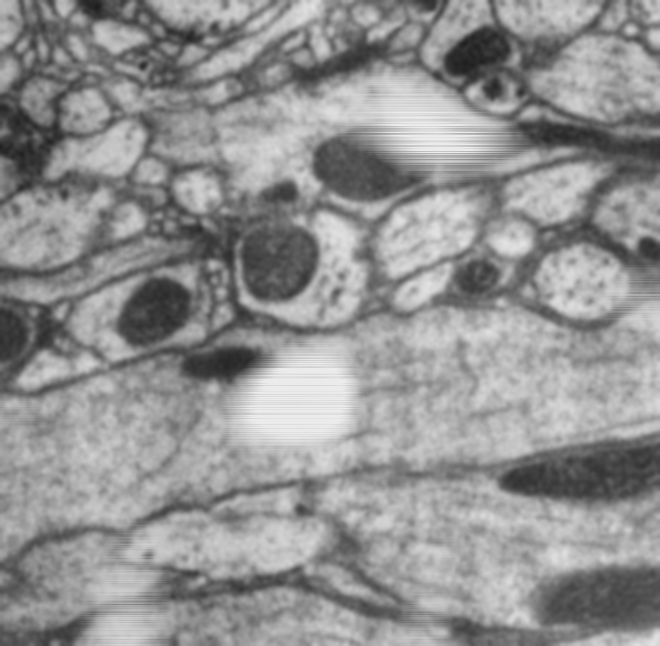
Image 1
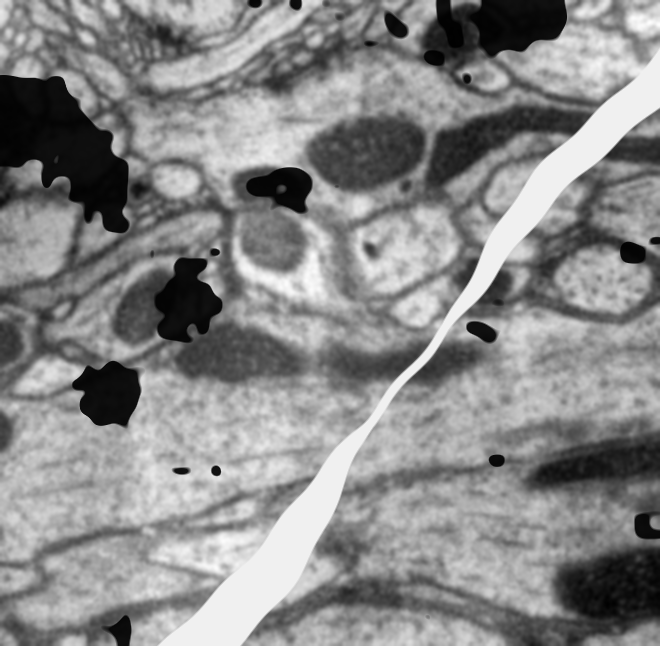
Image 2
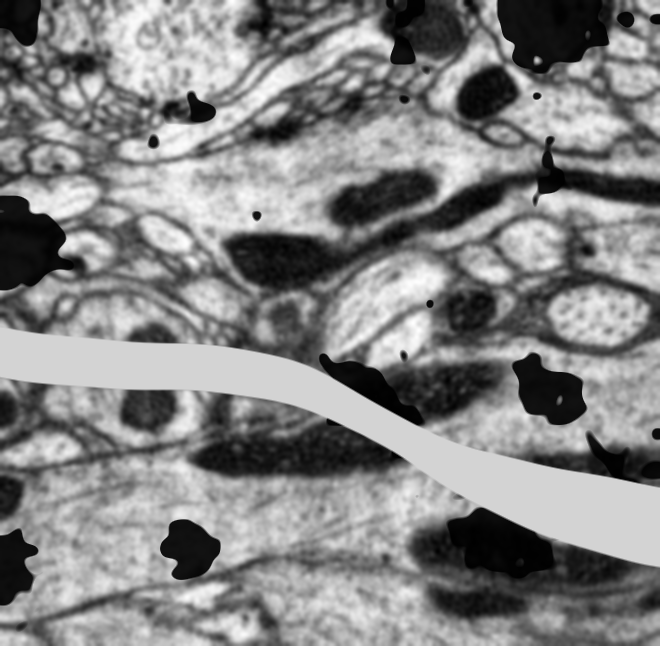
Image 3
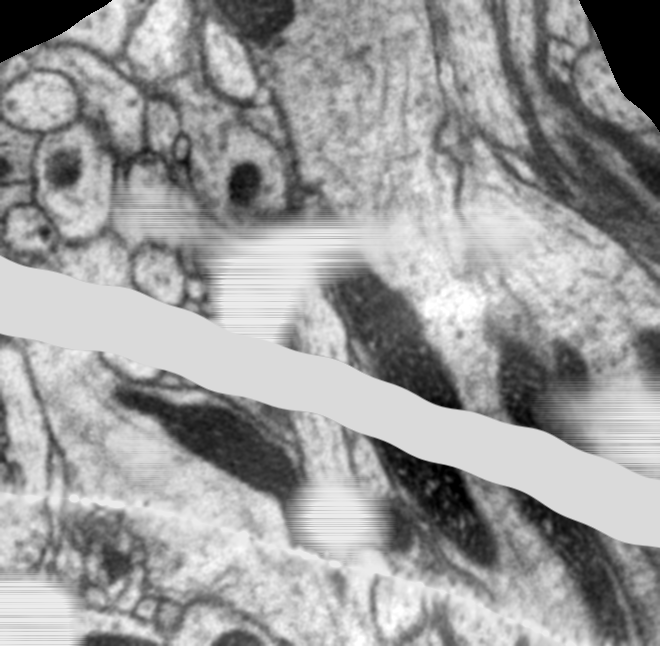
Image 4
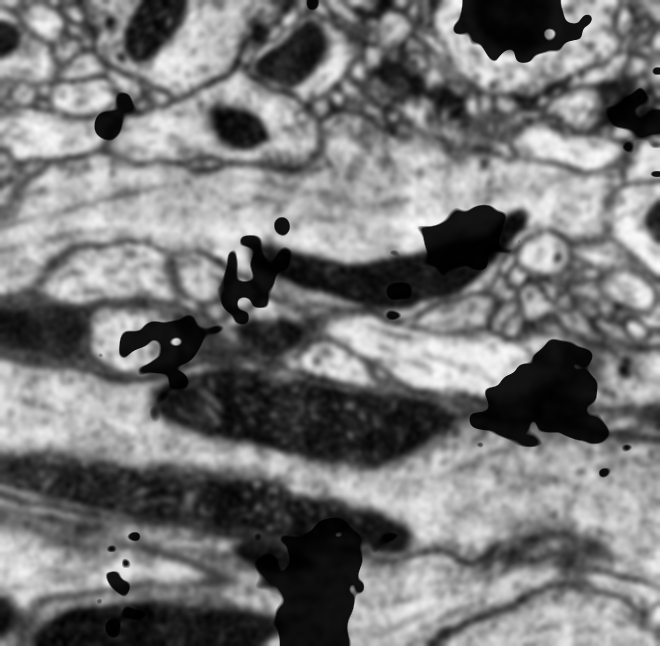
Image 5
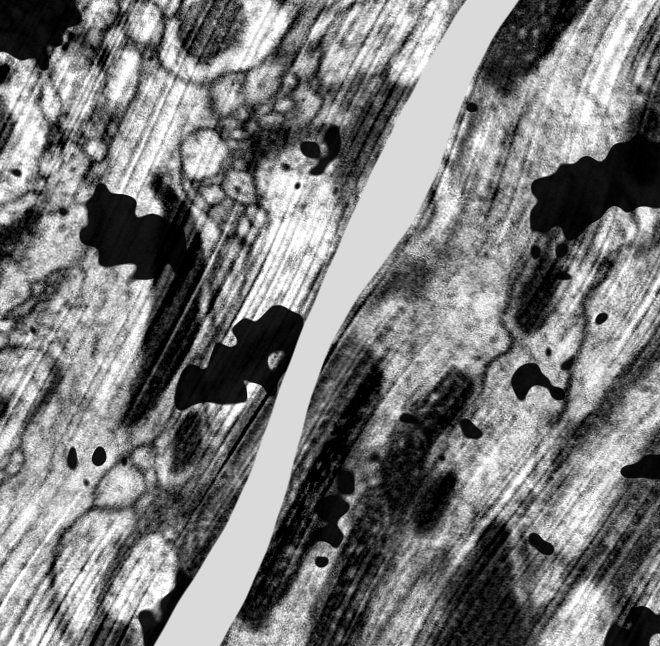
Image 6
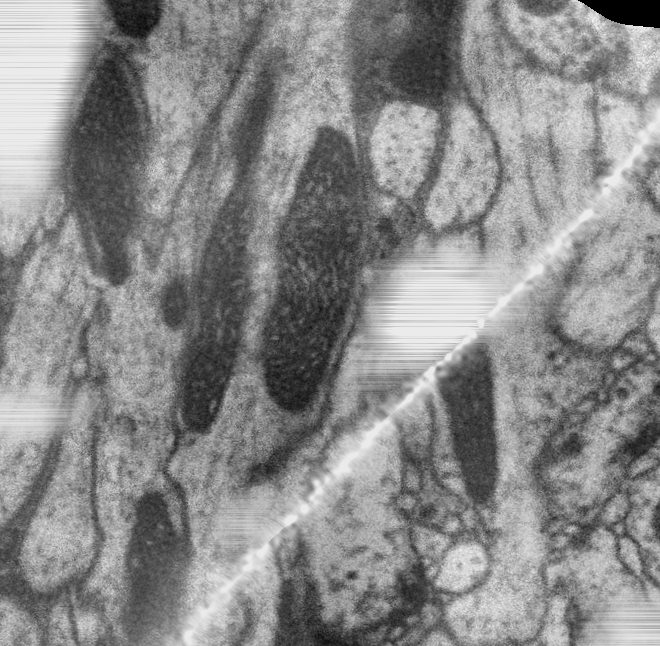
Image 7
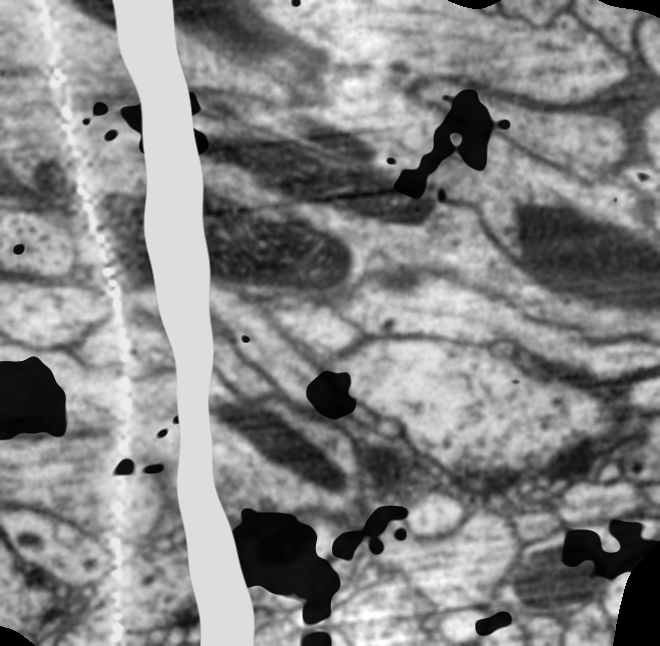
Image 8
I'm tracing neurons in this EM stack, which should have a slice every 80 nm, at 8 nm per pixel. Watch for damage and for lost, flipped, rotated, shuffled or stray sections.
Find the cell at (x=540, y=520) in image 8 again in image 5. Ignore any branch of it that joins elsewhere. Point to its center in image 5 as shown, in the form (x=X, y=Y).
(x=603, y=254)

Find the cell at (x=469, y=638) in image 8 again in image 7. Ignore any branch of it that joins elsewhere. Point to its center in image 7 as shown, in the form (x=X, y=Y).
(x=555, y=638)

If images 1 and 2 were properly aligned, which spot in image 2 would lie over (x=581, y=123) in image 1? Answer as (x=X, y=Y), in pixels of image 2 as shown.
(x=574, y=108)

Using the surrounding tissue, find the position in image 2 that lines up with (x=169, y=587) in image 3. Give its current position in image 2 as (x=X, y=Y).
(x=174, y=524)

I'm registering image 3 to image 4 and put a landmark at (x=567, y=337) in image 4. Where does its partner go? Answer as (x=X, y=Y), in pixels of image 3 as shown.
(x=402, y=599)

